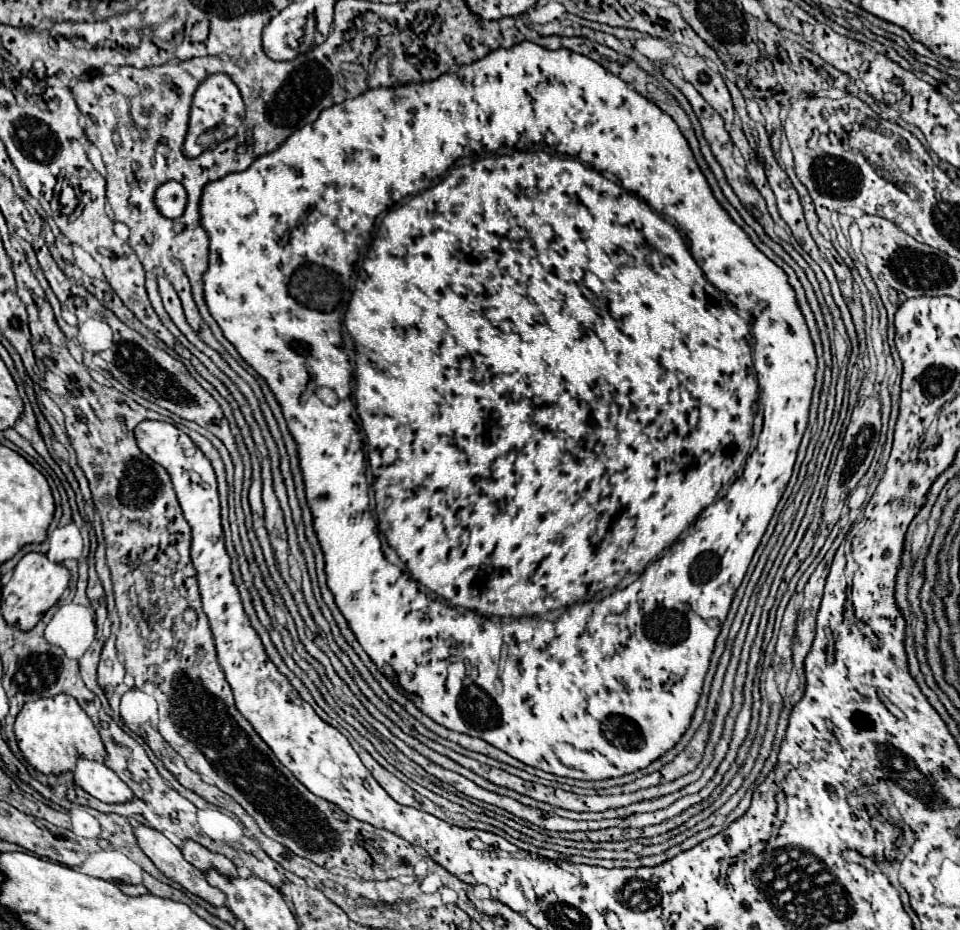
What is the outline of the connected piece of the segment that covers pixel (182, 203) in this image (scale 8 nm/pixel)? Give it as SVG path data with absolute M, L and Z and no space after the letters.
M168 181L156 189L156 205L164 217L178 219L188 203L188 193L178 181Z

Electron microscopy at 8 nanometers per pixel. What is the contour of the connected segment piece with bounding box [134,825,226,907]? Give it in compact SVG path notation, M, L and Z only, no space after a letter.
M138 825L134 829L134 835L138 839L140 849L152 859L152 863L168 879L180 883L186 891L206 899L208 903L212 903L216 907L226 905L226 895L218 887L212 887L206 881L204 873L200 869L194 869L194 865L190 865L182 857L182 851L170 839L166 839L160 831L156 831L148 825Z

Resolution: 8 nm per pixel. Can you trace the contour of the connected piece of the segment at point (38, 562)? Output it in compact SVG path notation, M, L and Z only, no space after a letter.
M28 553L20 559L12 579L2 589L2 617L8 625L18 625L22 631L32 629L44 613L54 607L70 583L70 571L62 563L52 563L42 553Z

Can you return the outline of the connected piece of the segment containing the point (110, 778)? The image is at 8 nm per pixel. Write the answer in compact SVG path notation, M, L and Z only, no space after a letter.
M78 757L74 783L104 803L126 803L132 799L132 789L100 761Z

